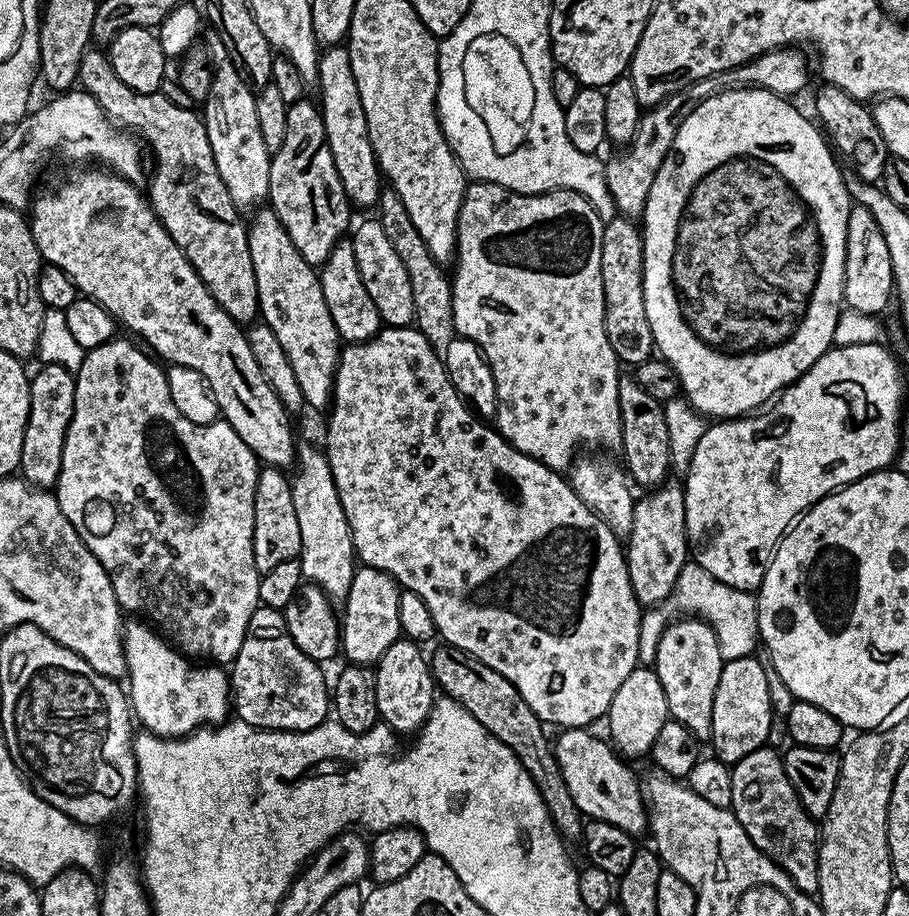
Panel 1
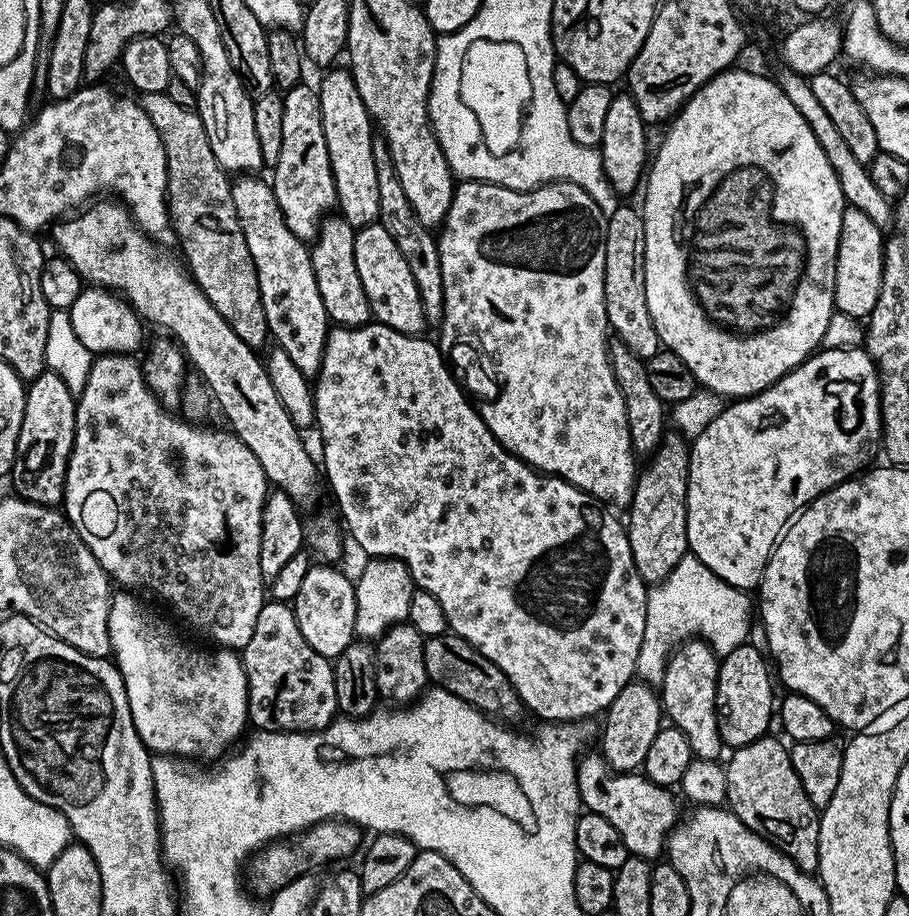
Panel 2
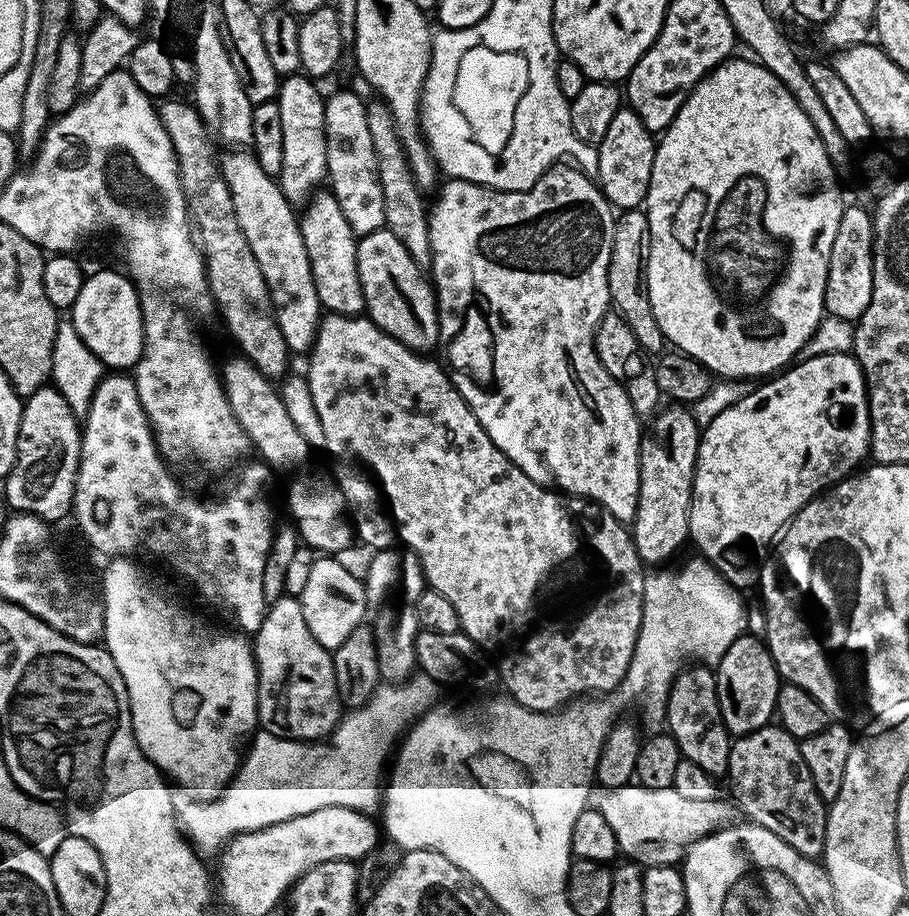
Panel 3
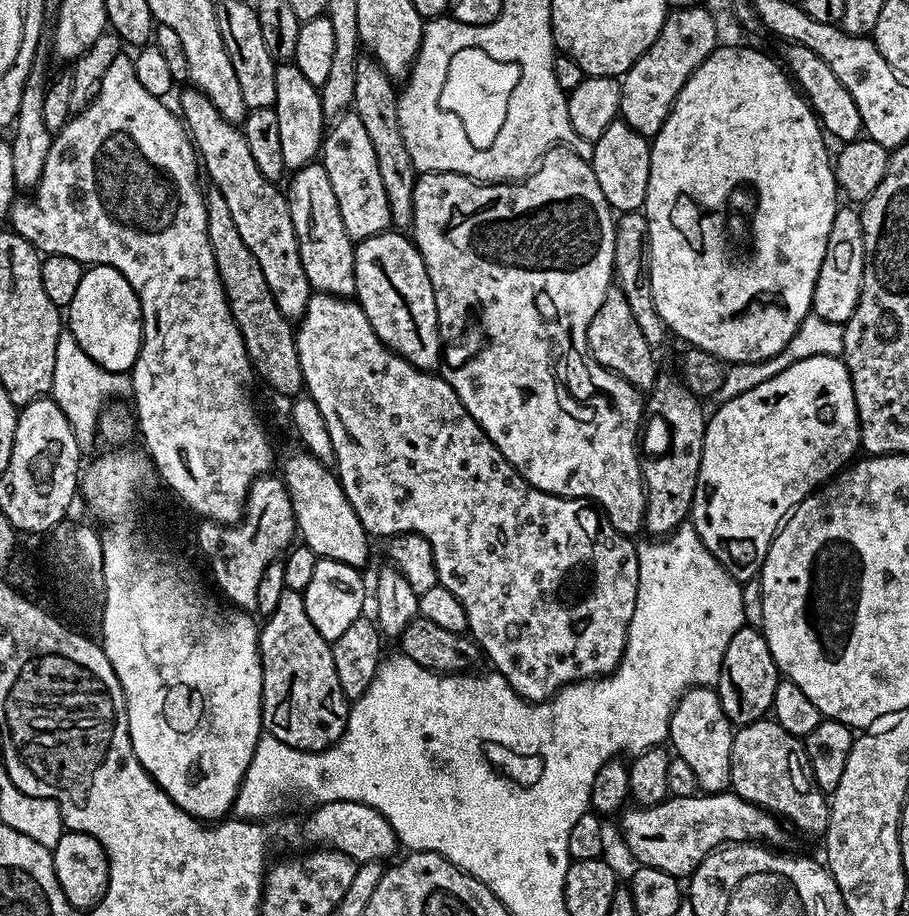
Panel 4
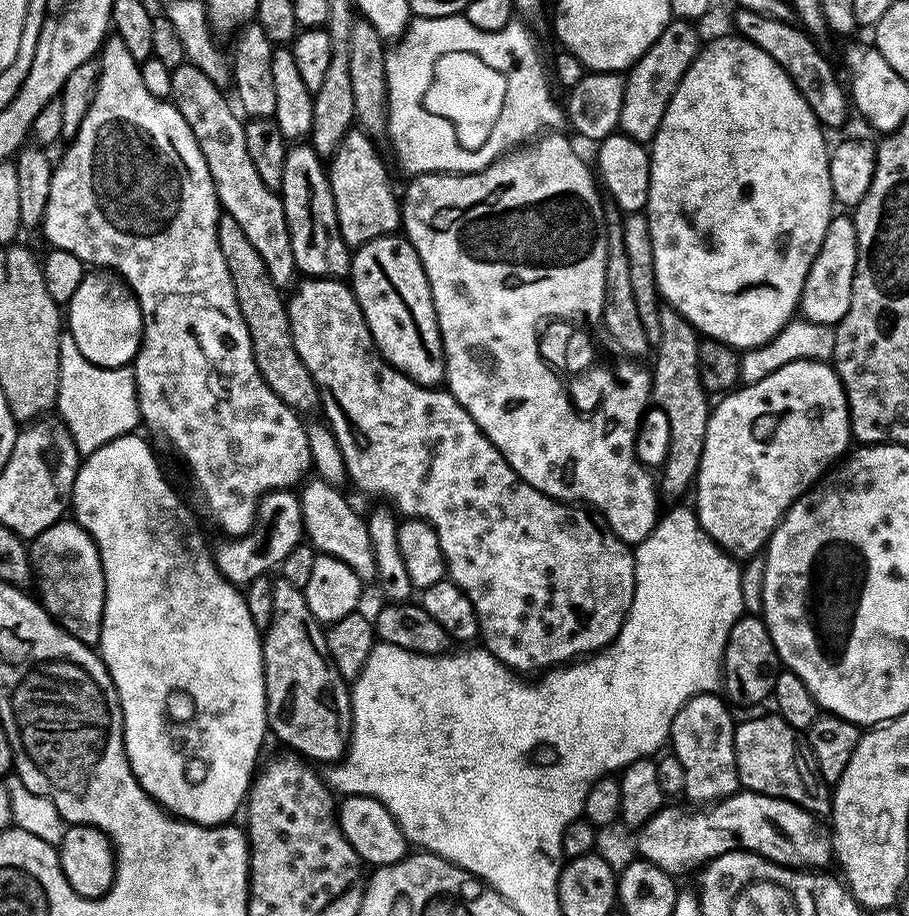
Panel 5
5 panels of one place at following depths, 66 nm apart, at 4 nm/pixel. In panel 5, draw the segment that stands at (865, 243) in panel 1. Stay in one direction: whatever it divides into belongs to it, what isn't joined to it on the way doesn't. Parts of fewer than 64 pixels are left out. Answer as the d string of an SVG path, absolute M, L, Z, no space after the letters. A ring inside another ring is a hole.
M833 215L826 238L810 266L810 274L806 274L806 282L802 286L800 295L799 315L810 322L835 325L842 318L846 318L846 310L850 310L850 290L854 286L854 274L858 262L858 234L856 233L856 221L851 215Z

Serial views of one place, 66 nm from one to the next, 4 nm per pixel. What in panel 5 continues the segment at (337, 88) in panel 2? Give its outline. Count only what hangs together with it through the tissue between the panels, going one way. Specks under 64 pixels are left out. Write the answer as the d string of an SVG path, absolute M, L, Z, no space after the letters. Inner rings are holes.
M353 130L342 138L327 165L328 181L334 194L338 226L349 249L362 247L379 236L393 235L402 224L402 204L392 189L388 168L374 141L365 132Z

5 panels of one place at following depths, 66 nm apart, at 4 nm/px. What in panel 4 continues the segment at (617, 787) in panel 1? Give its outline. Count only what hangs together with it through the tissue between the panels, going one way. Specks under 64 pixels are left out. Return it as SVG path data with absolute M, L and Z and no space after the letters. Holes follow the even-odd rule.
M731 790L669 796L661 804L649 808L629 807L619 820L624 844L637 860L635 863L677 878L691 877L703 860L725 844L759 842L765 846L780 846L784 840L785 825L773 813L746 802Z

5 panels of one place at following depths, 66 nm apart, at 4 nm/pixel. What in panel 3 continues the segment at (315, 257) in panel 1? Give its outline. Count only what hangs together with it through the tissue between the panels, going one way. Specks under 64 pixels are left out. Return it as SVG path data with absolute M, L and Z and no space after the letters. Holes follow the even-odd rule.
M303 74L285 76L276 93L276 105L282 113L282 170L278 183L282 194L294 206L300 206L325 183L326 134L324 133L325 93L316 89L317 81ZM321 183L321 184L320 184Z

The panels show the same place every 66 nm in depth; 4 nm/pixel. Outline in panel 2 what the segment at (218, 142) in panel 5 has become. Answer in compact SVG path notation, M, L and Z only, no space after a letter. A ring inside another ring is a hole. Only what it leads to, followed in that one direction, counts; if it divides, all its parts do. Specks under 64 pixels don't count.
M244 174L232 180L234 210L238 214L246 246L250 246L250 258L254 258L258 290L262 290L262 306L266 310L266 322L271 339L275 347L286 350L286 354L294 358L294 366L298 366L298 370L302 370L304 376L315 378L320 374L330 321L326 314L326 306L322 306L322 294L318 294L318 282L314 282L312 253L309 245L299 240L294 230L290 230L290 226L286 226L286 218L282 218L282 210L278 206L278 198L274 198L271 183L267 179L259 180L260 178L256 174Z

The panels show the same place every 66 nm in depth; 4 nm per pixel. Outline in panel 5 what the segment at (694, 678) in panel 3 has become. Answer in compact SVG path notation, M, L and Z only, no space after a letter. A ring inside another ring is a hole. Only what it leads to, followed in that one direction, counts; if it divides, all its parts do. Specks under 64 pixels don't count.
M703 692L701 696L690 698L676 712L672 720L672 734L670 737L671 755L682 762L682 770L686 770L686 786L683 795L693 800L696 806L708 806L718 800L725 800L735 792L741 791L738 770L736 769L736 755L734 754L734 734L736 724L728 713L729 705L719 695L711 692Z

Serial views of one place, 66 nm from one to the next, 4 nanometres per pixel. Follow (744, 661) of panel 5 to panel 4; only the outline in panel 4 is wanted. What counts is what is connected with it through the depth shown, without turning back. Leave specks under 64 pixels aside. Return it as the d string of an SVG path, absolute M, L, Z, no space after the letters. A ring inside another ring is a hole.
M745 626L738 630L738 634L734 634L734 638L730 638L730 646L726 646L726 654L722 658L720 679L714 687L726 718L733 725L743 726L763 720L771 713L774 690L781 679L763 631L756 626Z

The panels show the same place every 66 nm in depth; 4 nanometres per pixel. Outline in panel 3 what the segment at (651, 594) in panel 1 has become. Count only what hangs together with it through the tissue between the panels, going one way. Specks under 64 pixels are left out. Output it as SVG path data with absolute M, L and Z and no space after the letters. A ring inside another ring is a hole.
M676 402L668 407L672 408L665 407L655 417L656 432L664 439L668 452L641 451L638 510L630 521L632 541L641 561L648 566L660 566L671 561L668 559L683 546L684 540L686 544L689 539L692 483L696 473L702 428L685 405Z

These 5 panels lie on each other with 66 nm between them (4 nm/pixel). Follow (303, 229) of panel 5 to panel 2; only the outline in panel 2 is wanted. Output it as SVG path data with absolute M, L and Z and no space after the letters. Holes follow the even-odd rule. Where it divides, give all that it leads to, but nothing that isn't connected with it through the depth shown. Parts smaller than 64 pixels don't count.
M332 214L325 219L320 226L320 232L316 235L311 245L312 265L314 266L314 282L318 282L318 294L322 294L322 306L326 306L326 314L333 325L341 328L357 328L369 323L373 319L372 307L366 298L366 290L362 290L362 278L358 278L358 266L354 258L354 238L357 229L349 226L344 217Z

